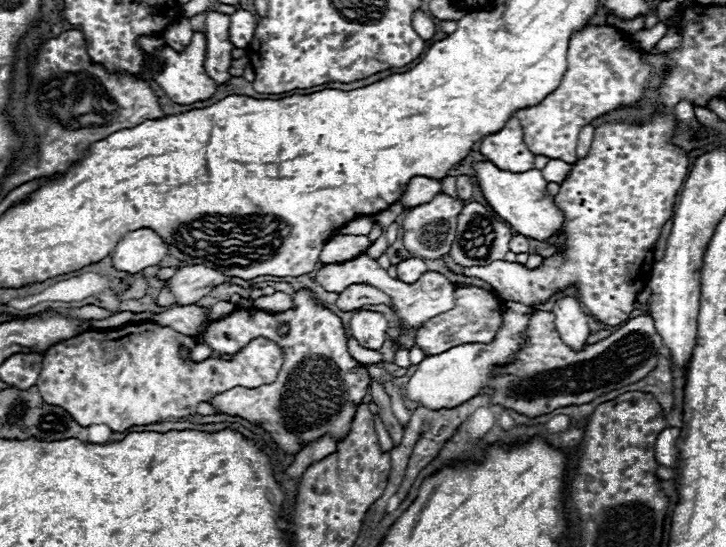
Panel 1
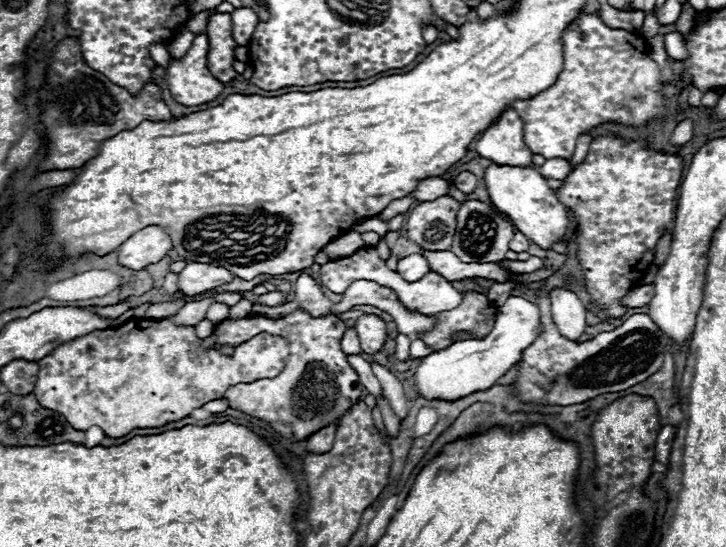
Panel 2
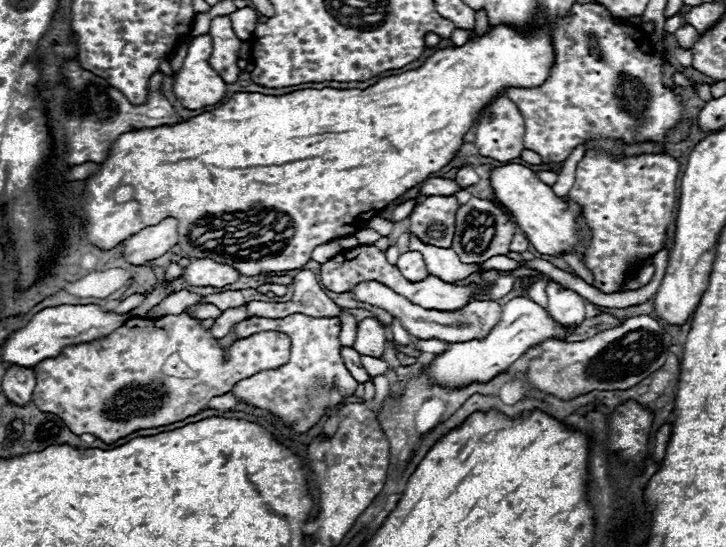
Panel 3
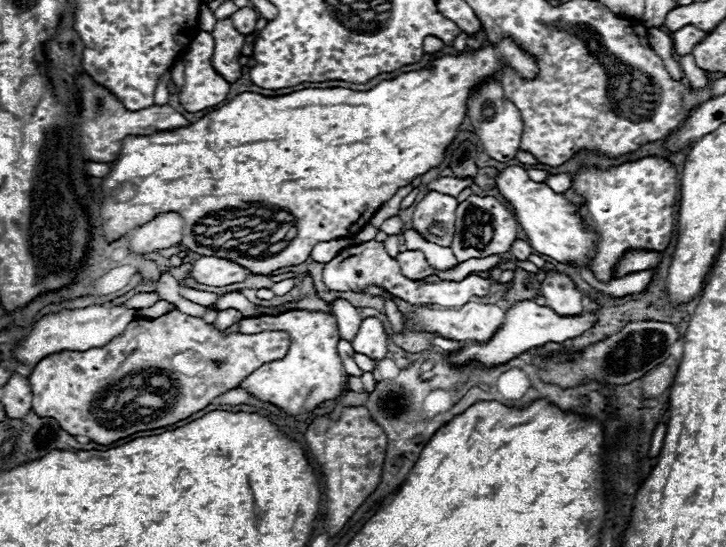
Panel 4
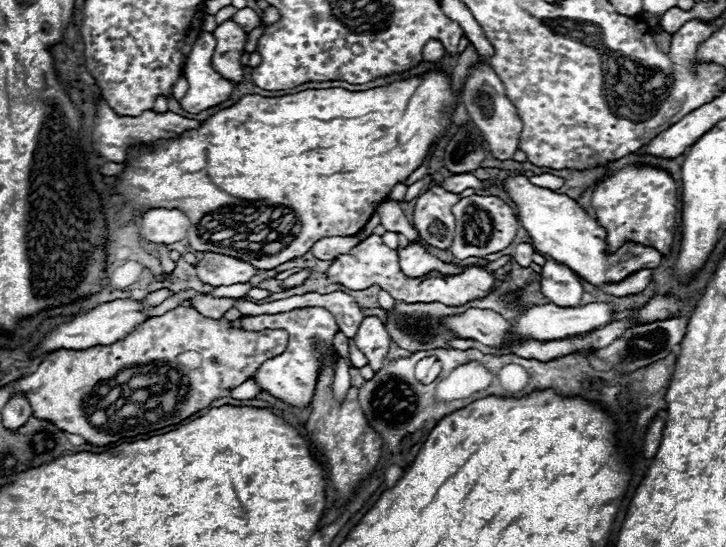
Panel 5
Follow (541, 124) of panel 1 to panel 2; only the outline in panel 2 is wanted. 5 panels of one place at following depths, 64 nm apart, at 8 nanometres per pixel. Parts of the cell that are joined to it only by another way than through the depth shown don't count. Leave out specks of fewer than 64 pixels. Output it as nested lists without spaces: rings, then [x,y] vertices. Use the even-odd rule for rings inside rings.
[[[582,12],[580,18],[570,24],[562,36],[564,44],[564,68],[552,88],[538,94],[534,100],[514,104],[514,110],[524,122],[524,142],[534,152],[550,158],[564,158],[570,160],[576,140],[580,134],[590,132],[592,126],[604,122],[618,122],[618,124],[634,124],[640,126],[654,116],[668,116],[668,100],[656,90],[656,62],[648,56],[646,40],[640,34],[632,34],[626,30],[606,26],[598,14]]]

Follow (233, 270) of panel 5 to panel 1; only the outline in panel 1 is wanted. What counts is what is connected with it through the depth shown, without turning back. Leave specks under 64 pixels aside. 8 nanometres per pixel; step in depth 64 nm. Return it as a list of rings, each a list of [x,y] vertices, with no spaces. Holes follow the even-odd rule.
[[[184,266],[180,268],[166,284],[174,294],[174,304],[188,306],[196,304],[202,296],[206,296],[214,286],[228,280],[218,270],[206,266]]]

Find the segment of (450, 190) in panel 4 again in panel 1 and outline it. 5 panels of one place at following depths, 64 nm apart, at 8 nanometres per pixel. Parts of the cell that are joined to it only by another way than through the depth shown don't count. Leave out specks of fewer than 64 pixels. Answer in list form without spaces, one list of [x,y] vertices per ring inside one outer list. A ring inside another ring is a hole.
[[[418,176],[414,178],[406,192],[402,194],[402,198],[398,198],[398,202],[404,206],[404,208],[414,208],[418,204],[426,204],[434,198],[434,192],[442,192],[440,190],[440,182],[434,180],[434,178],[424,178],[424,176]]]

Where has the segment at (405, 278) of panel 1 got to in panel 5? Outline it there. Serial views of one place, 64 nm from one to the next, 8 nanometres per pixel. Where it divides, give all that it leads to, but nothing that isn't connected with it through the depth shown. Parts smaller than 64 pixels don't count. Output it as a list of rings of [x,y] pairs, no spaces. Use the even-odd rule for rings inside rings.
[[[406,246],[398,250],[398,260],[400,260],[400,268],[406,276],[410,278],[420,278],[426,276],[428,272],[440,272],[442,276],[446,274],[460,274],[464,272],[468,266],[472,264],[444,264],[438,258],[430,256],[422,246]]]

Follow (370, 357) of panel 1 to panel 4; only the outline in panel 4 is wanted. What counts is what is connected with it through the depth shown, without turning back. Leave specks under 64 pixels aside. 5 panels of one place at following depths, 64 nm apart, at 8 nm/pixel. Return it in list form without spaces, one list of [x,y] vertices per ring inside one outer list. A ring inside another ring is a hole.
[[[336,300],[336,302],[330,302],[332,310],[334,310],[334,316],[338,320],[338,330],[340,330],[340,338],[352,342],[358,328],[360,328],[360,316],[356,312],[356,308],[346,302],[346,300]]]

